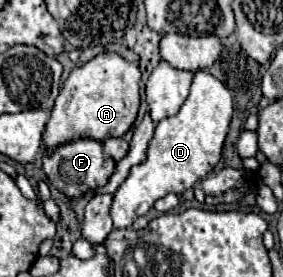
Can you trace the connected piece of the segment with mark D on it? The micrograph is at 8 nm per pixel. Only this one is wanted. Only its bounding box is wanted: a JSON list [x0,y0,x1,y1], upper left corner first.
[110,70,232,228]

